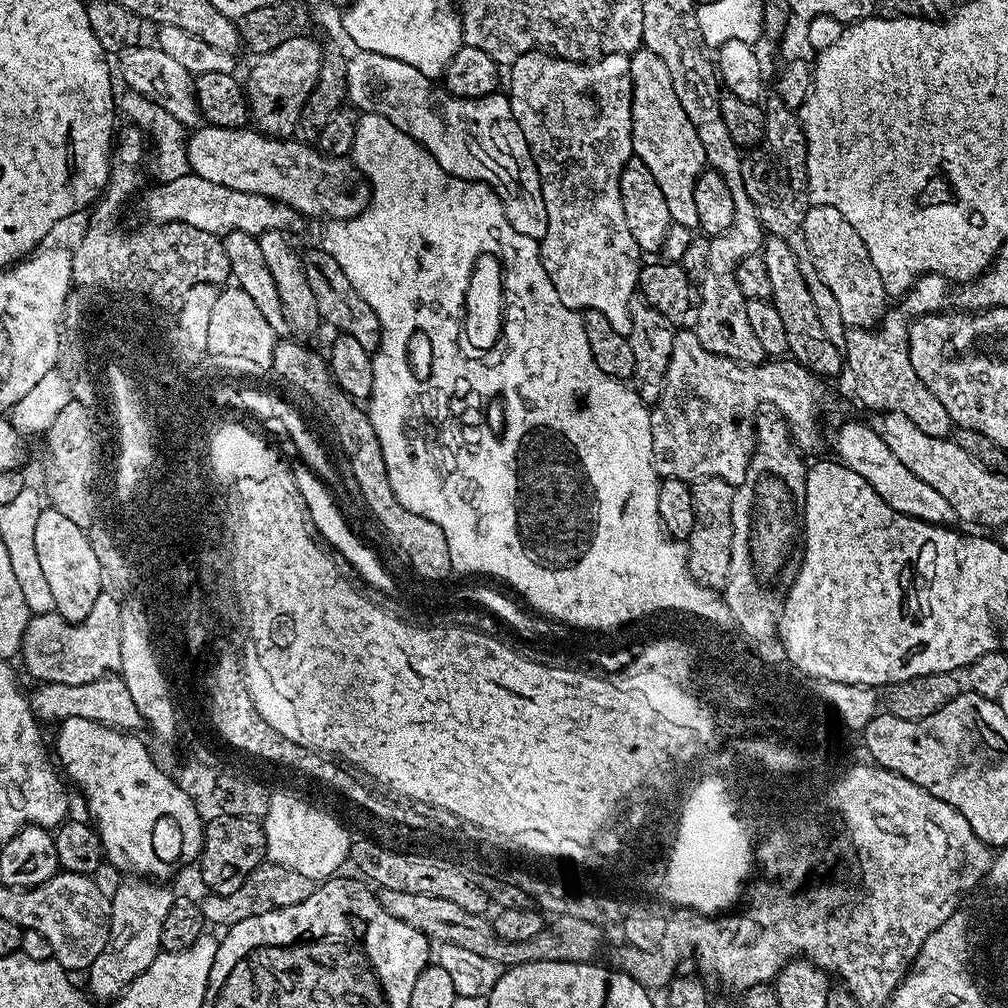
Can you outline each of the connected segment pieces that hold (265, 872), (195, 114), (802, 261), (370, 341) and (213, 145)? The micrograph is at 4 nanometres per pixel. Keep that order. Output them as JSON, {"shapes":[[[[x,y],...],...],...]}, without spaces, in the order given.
{"shapes":[[[[265,862],[250,873],[246,882],[242,882],[242,886],[234,890],[234,894],[205,895],[205,900],[202,900],[204,919],[209,925],[231,926],[246,918],[258,918],[258,914],[270,914],[270,910],[275,908],[298,906],[298,902],[306,902],[306,898],[314,894],[316,887],[318,887],[317,881],[306,878],[306,874],[298,874],[298,870]]],[[[137,46],[125,48],[119,53],[120,76],[124,79],[124,88],[129,92],[142,94],[142,98],[150,98],[150,102],[158,102],[166,114],[174,114],[178,122],[184,125],[185,129],[192,130],[201,123],[200,107],[194,94],[194,79],[192,73],[186,71],[175,58],[170,58],[161,48],[155,46]]],[[[777,98],[766,104],[766,130],[764,137],[755,148],[743,157],[744,185],[746,194],[750,194],[750,202],[754,202],[754,210],[758,210],[758,218],[762,222],[768,236],[777,236],[790,246],[794,258],[798,258],[798,270],[802,270],[802,278],[806,278],[806,286],[810,289],[810,298],[814,298],[814,310],[818,310],[818,318],[822,327],[830,337],[830,342],[841,350],[846,346],[848,337],[842,313],[838,311],[838,302],[834,294],[818,278],[818,269],[814,266],[814,258],[810,258],[810,246],[806,246],[804,219],[810,207],[808,195],[808,143],[804,141],[804,125],[799,115],[789,109]]],[[[320,246],[310,249],[308,253],[304,252],[302,261],[306,283],[314,294],[314,302],[318,302],[321,321],[336,328],[335,331],[354,338],[368,352],[377,351],[380,345],[380,323],[376,312],[370,310],[370,306],[366,306],[366,298],[362,298],[362,294],[350,286],[350,278],[342,274],[342,266],[338,266],[338,262],[334,262],[334,258],[330,258],[330,254],[326,254]]],[[[200,126],[187,137],[186,143],[189,169],[206,178],[206,182],[218,182],[218,186],[230,186],[230,190],[272,196],[305,218],[328,216],[324,218],[329,221],[352,220],[368,207],[368,181],[351,159],[325,156],[295,138],[273,138],[248,126]]]]}

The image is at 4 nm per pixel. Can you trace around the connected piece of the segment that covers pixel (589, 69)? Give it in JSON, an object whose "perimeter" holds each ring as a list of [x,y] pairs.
{"perimeter":[[[543,50],[527,52],[522,54],[520,60],[514,61],[506,72],[506,88],[508,84],[506,95],[510,102],[510,110],[530,146],[530,154],[534,158],[534,166],[538,170],[538,178],[542,186],[542,202],[546,202],[546,234],[538,241],[542,266],[546,270],[550,282],[554,282],[554,290],[558,290],[558,298],[562,298],[562,302],[567,308],[598,310],[598,314],[602,314],[610,322],[610,326],[614,326],[614,330],[618,330],[618,334],[628,336],[630,334],[630,298],[637,295],[642,267],[642,253],[638,242],[634,242],[634,234],[630,234],[630,226],[626,226],[626,214],[622,210],[622,196],[620,194],[620,175],[626,162],[633,159],[634,156],[632,151],[630,59],[622,52],[602,56],[599,60],[591,62],[557,59],[555,61],[556,68],[550,69],[549,72],[547,60],[550,60],[549,53]]]}

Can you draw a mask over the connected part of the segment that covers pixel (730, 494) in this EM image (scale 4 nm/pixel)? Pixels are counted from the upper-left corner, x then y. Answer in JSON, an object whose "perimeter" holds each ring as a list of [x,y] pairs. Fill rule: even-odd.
{"perimeter":[[[710,478],[698,480],[691,485],[694,498],[694,530],[690,530],[686,541],[688,554],[688,572],[692,579],[697,580],[704,588],[713,590],[723,589],[726,578],[730,574],[730,542],[732,541],[732,515],[730,506],[734,506],[735,487],[724,480]]]}

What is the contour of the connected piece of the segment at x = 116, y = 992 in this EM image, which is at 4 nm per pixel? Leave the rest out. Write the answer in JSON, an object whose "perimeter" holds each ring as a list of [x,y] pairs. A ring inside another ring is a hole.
{"perimeter":[[[132,878],[115,893],[111,893],[112,913],[110,914],[110,934],[102,954],[94,958],[86,970],[88,988],[93,1001],[111,1002],[129,988],[148,969],[150,962],[162,951],[162,922],[166,922],[166,910],[170,910],[174,892],[163,888],[163,883],[149,882],[144,878]]]}

